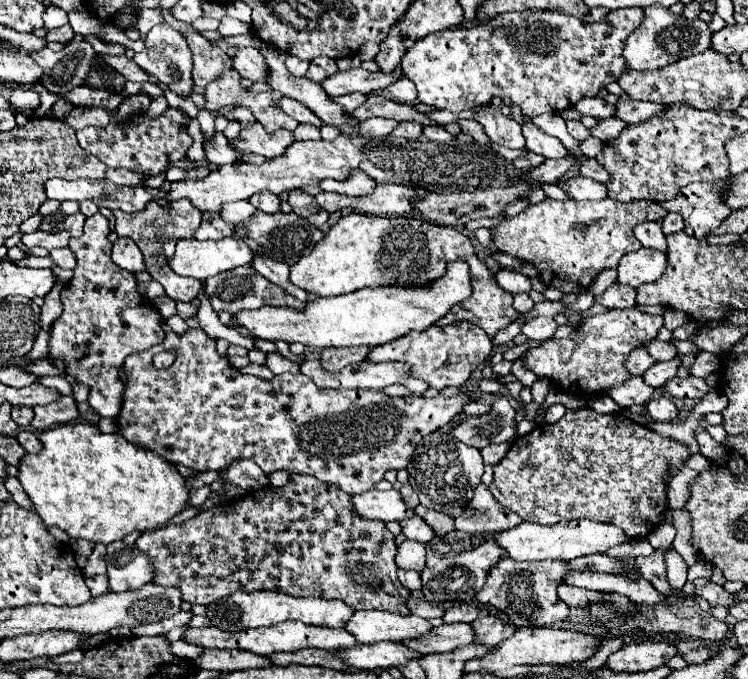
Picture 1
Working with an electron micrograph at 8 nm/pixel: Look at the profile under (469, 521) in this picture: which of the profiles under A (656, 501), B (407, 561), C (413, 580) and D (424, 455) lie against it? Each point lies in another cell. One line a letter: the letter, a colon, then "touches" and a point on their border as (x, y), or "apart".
A: touches (504, 505)
B: apart
C: apart
D: touches (469, 500)

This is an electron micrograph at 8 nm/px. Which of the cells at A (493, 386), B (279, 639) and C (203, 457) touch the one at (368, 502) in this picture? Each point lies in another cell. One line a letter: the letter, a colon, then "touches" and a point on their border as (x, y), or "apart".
A: apart
B: apart
C: touches (364, 491)

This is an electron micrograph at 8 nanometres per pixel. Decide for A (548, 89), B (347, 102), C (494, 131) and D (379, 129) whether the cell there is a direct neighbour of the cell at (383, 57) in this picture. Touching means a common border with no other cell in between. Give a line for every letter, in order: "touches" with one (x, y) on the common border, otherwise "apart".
A: touches (403, 55)
B: apart
C: apart
D: apart

